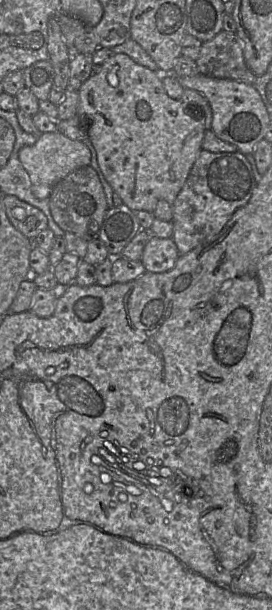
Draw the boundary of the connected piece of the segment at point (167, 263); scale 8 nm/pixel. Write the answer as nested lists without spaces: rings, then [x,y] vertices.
[[[150,236],[140,261],[146,271],[162,273],[172,269],[179,256],[180,253],[172,238]]]

